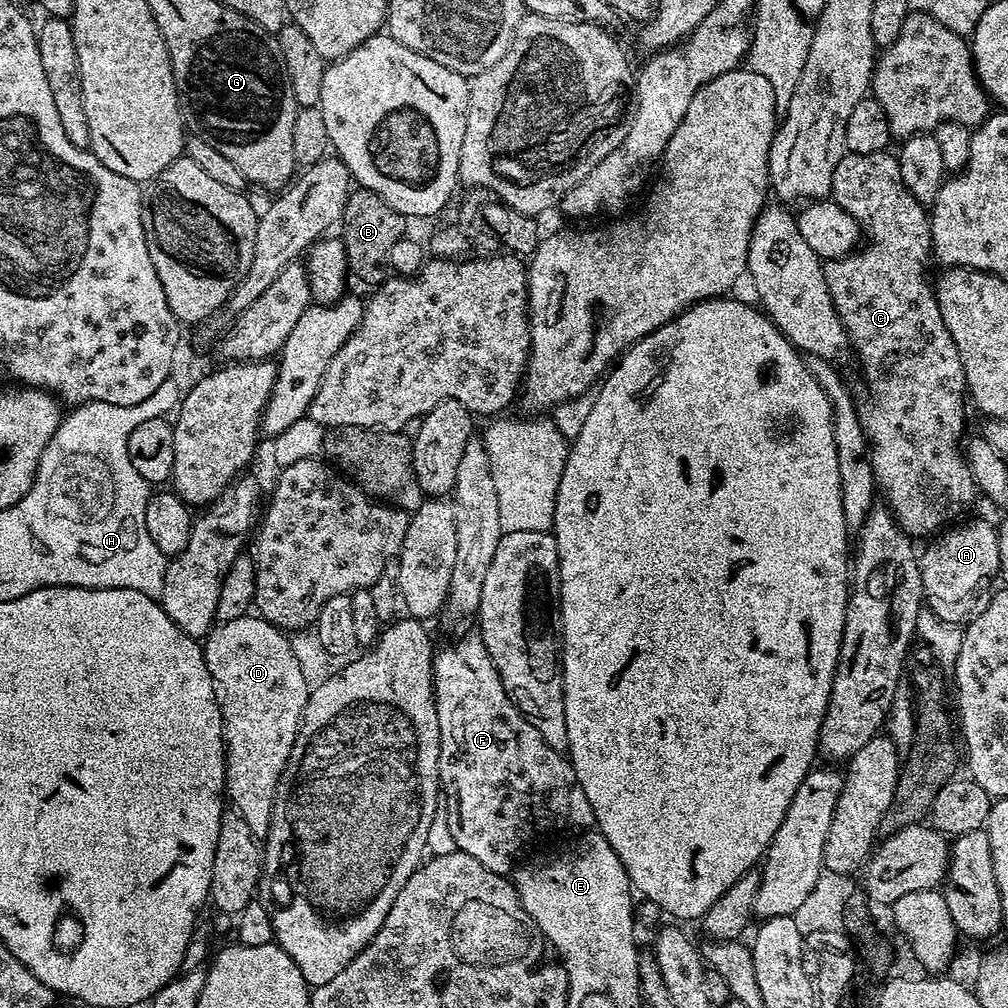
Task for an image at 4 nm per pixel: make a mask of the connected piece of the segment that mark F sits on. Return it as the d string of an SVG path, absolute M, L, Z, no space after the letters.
M478 634L464 636L446 645L441 652L439 649L432 662L432 675L440 735L440 791L446 798L450 835L459 851L470 854L470 858L482 862L486 870L494 870L494 874L502 876L517 867L520 851L531 840L547 832L579 833L595 825L594 810L590 810L586 790L582 790L582 782L578 782L571 759L546 746L546 738L542 738L516 709L516 703L506 694L498 670Z

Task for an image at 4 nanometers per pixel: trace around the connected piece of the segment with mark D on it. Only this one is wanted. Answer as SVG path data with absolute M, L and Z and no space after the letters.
M249 614L242 618L234 618L225 624L217 623L212 631L208 633L202 644L206 666L210 670L212 680L216 684L216 690L220 697L220 713L224 719L224 787L226 789L226 796L230 801L231 807L238 814L242 814L242 819L246 821L246 826L250 826L250 830L257 838L263 838L268 834L270 814L274 810L276 787L280 781L282 770L290 758L290 750L296 741L296 735L300 729L300 719L304 717L304 707L308 701L310 691L310 683L308 684L307 678L304 677L304 668L300 665L300 660L296 657L296 652L292 649L291 642L284 636L287 635L281 629L275 628L270 621L263 620L258 614Z

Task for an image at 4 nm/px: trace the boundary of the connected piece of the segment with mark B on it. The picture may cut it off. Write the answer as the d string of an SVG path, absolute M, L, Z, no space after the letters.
M357 187L349 191L344 214L338 225L348 259L349 273L353 277L356 275L364 284L383 284L390 272L389 260L394 244L406 236L404 224L406 217L369 188Z

